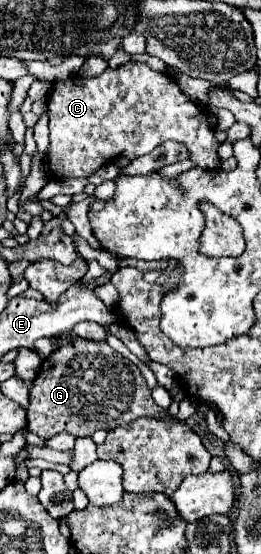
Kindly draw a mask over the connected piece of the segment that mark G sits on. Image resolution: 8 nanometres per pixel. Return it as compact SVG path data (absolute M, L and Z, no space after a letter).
M76 338L72 344L68 340L60 342L60 348L42 362L28 398L26 428L40 438L52 438L60 432L82 438L92 436L100 428L112 430L130 424L140 416L168 418L168 410L152 400L152 392L136 364L118 354L106 342L90 342L82 338Z

